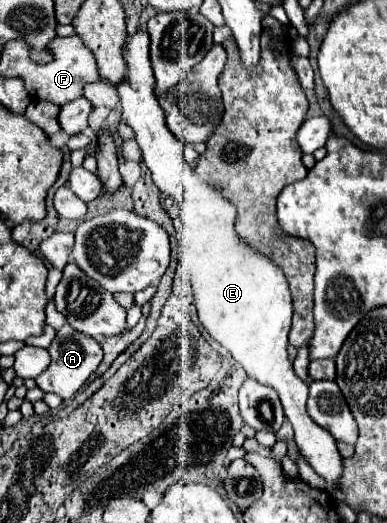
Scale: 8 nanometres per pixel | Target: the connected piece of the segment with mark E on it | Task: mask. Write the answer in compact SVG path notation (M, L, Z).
M136 32L132 40L124 44L124 60L128 76L120 84L120 108L122 122L134 128L136 142L142 148L142 158L152 172L154 184L162 194L174 198L180 208L182 226L180 252L188 260L190 284L198 308L200 324L206 332L220 342L236 362L248 372L248 376L272 386L286 410L286 418L294 426L296 444L310 466L326 478L326 492L334 494L334 486L342 474L342 456L338 454L336 440L328 430L320 428L306 412L308 386L302 382L288 360L288 332L292 320L292 298L284 272L264 254L254 250L234 230L236 206L220 194L220 190L200 180L188 162L182 158L182 142L168 130L164 110L154 94L154 74L150 66L150 38L144 32Z

